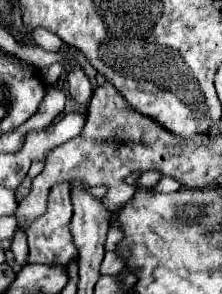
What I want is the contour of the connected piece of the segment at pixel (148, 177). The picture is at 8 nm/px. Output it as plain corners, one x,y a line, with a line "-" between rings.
146,171
140,175
136,187
154,187
160,179
162,179
162,175
158,171

